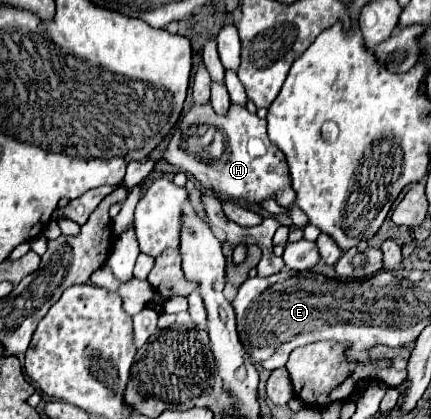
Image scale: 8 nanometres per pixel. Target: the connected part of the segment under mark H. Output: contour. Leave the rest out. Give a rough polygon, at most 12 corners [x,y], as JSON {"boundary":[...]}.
{"boundary":[[194,105],[164,159],[244,205],[292,205],[266,119]]}

